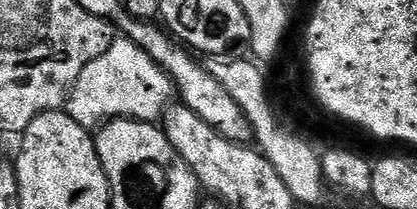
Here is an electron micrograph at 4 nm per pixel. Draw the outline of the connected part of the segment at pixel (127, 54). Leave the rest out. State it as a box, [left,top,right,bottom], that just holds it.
[67,38,174,130]

